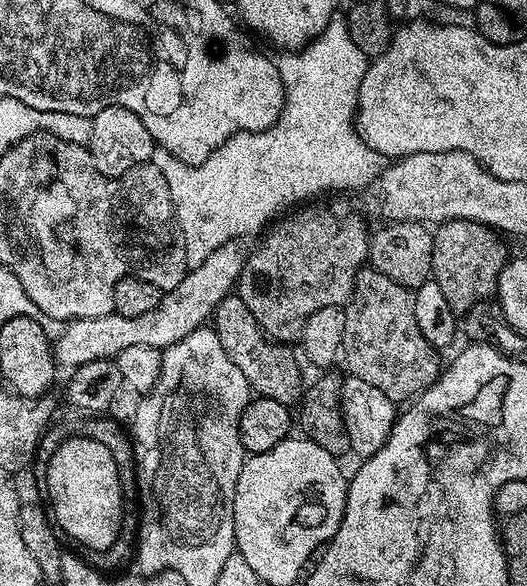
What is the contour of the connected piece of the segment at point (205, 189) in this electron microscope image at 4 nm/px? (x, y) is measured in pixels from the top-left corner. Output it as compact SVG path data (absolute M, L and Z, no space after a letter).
M331 16L326 29L318 37L291 53L294 54L290 57L290 73L288 69L284 77L286 102L275 125L259 133L233 133L199 165L185 165L168 150L155 148L152 163L168 183L174 216L182 228L187 258L194 260L195 257L195 262L205 261L211 251L224 247L230 241L241 242L242 237L250 237L258 232L261 234L271 224L270 217L277 218L281 209L288 208L304 197L312 197L325 189L369 186L383 172L382 154L367 147L356 128L358 92L366 74L368 58L364 51L360 51L360 47L356 47L356 43L352 43L345 16Z

